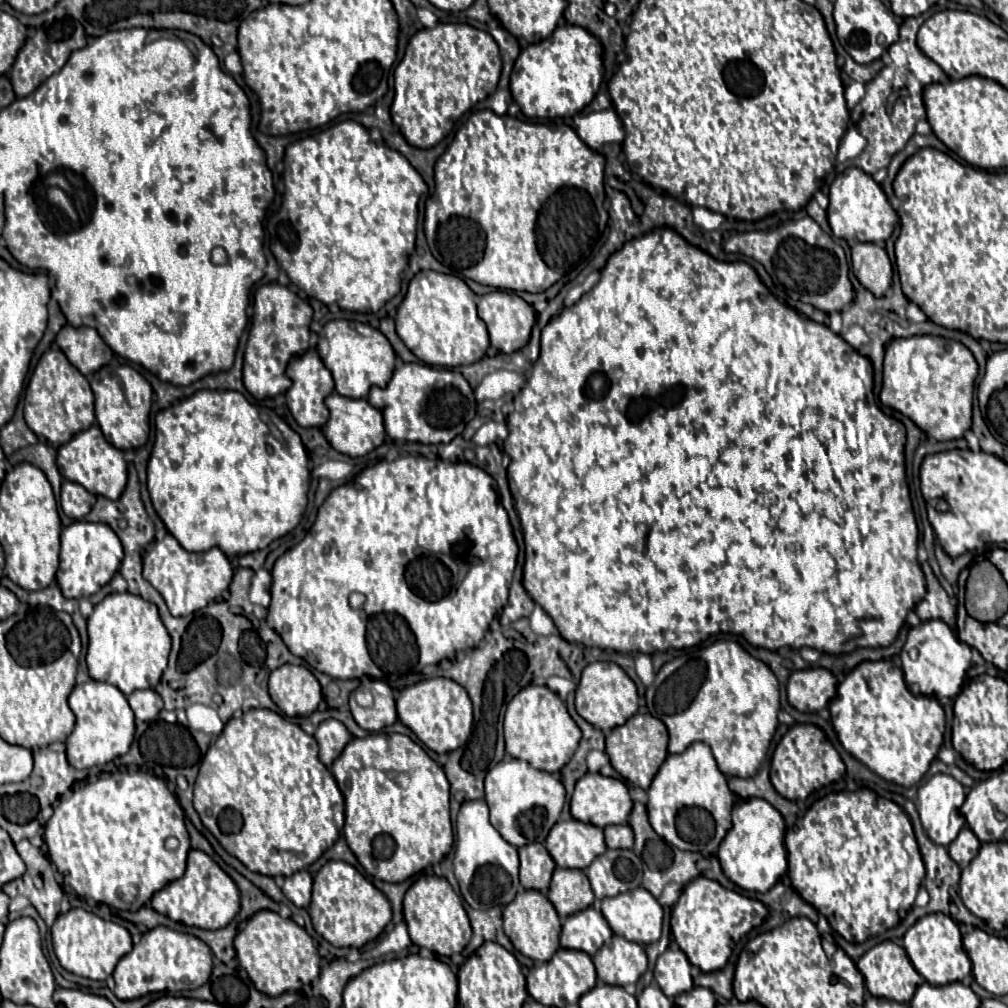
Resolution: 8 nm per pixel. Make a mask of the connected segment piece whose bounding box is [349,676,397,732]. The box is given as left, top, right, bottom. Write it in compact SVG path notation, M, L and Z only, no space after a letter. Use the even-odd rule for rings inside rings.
M367 676L361 678L361 684L373 692L375 704L371 708L363 708L351 696L349 706L351 706L351 714L353 714L355 722L369 732L379 732L381 728L391 726L397 720L393 690L383 680L375 680L375 678L367 678Z

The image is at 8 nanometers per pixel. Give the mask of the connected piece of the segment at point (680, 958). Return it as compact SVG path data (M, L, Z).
M669 946L657 958L653 974L655 974L655 980L657 980L659 988L669 998L675 998L681 992L687 992L689 988L693 988L691 962L687 960L685 952L675 948L675 946Z

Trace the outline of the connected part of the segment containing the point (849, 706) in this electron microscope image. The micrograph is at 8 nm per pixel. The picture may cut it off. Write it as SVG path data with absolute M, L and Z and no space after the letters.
M867 660L855 666L851 674L847 674L847 678L839 684L837 696L829 702L829 712L831 712L833 728L843 748L849 754L853 754L857 760L861 760L869 770L885 778L887 782L905 788L917 784L923 778L923 774L929 770L929 764L937 756L939 746L943 742L945 712L941 704L935 698L915 698L903 680L901 668L897 668L889 660L875 660L875 662Z

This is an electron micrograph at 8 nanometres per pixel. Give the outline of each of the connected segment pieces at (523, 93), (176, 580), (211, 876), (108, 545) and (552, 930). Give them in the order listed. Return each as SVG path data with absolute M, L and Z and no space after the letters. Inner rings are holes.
M561 26L549 40L521 50L511 72L511 94L529 118L569 118L581 112L599 92L603 78L603 46L581 26Z
M167 534L163 540L155 540L147 546L143 576L163 596L173 616L187 616L221 598L231 582L233 568L217 546L207 552L187 552L171 534Z
M189 850L187 870L179 880L169 882L153 894L151 906L171 920L205 930L217 930L229 924L239 912L239 888L233 878L203 850Z
M77 520L61 532L61 564L57 570L57 584L65 598L91 596L111 582L123 560L123 546L119 536L103 522Z
M521 890L513 898L513 902L509 902L505 906L505 910L503 910L503 930L505 930L507 938L513 942L513 946L527 958L545 962L553 956L553 952L559 950L561 918L559 918L557 910L553 908L551 900L537 890Z

